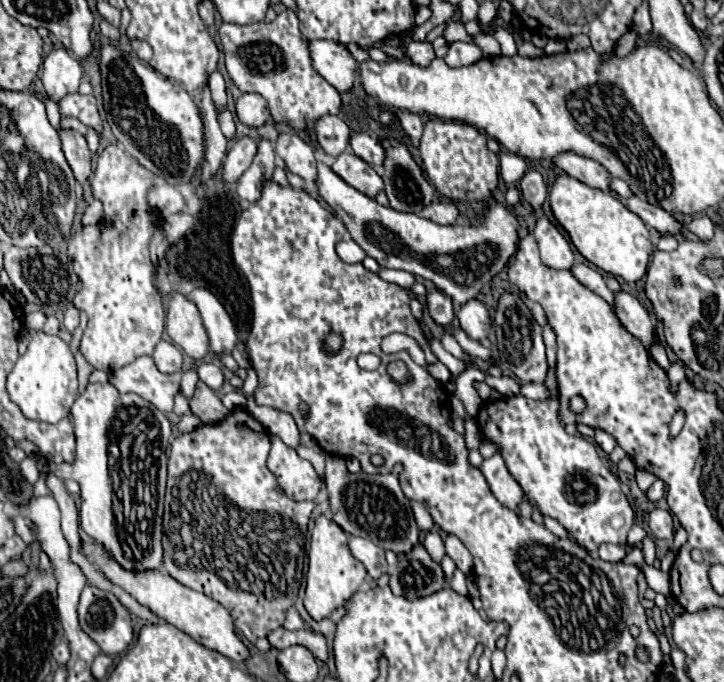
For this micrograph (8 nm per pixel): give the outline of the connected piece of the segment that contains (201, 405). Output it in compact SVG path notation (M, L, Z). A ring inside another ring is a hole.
M203 381L197 383L195 393L191 397L191 411L207 425L223 421L229 413L227 407L223 407L221 399Z

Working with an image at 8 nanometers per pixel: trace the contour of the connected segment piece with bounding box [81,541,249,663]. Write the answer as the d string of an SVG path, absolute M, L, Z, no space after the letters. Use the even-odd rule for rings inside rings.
M83 543L83 553L89 555L93 559L93 563L117 585L121 585L129 595L133 595L141 605L149 607L155 615L159 615L161 619L165 619L167 623L175 625L177 629L185 631L187 635L191 635L197 643L201 643L207 649L219 651L221 655L243 663L249 657L249 649L245 647L245 643L241 641L241 637L235 631L231 613L219 605L215 599L193 591L181 583L177 583L169 573L165 571L141 571L141 573L133 573L133 571L125 571L119 563L113 563L113 559L109 559L109 555L105 555L105 551L101 551L101 547L97 547L97 543Z

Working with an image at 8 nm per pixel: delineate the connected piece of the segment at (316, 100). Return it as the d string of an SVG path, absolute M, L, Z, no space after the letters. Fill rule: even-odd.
M285 9L277 15L271 23L251 23L251 25L237 25L237 23L223 23L219 29L221 45L225 53L225 65L229 71L229 77L243 93L259 93L269 103L269 111L277 123L287 123L297 131L313 129L315 121L323 115L337 115L341 109L341 97L335 87L331 87L315 69L311 63L309 43L299 31L299 19L291 9Z

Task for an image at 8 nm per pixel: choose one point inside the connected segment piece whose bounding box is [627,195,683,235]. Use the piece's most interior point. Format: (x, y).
(653, 216)

